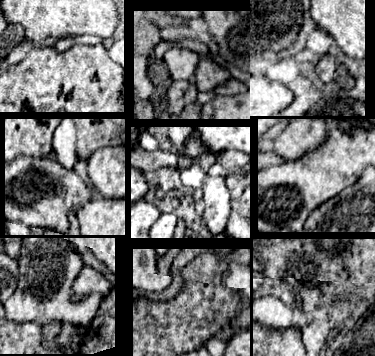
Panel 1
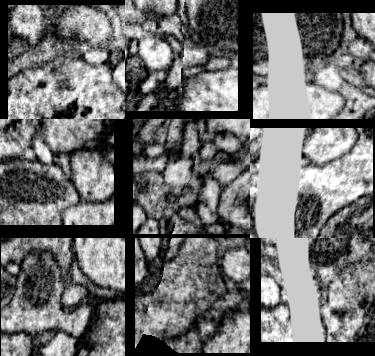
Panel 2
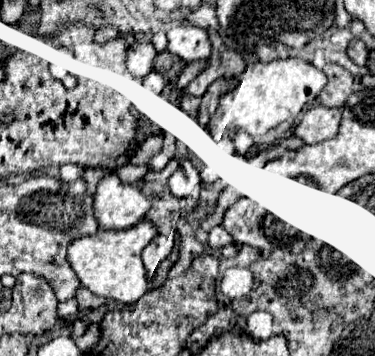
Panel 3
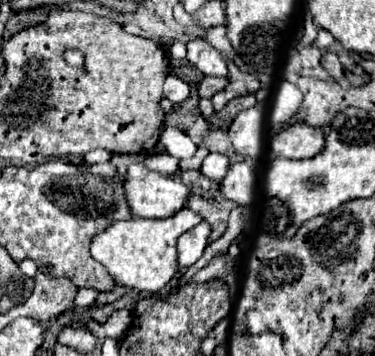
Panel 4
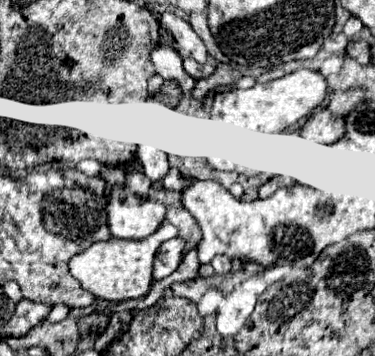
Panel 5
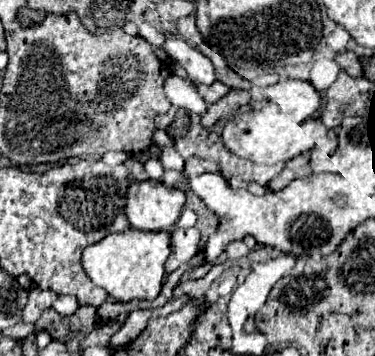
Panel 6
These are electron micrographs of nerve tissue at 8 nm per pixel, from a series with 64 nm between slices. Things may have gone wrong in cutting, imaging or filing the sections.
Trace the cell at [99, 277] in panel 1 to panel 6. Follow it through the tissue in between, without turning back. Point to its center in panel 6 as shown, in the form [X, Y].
[67, 305]

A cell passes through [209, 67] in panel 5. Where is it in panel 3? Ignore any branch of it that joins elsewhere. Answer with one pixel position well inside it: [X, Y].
[191, 71]

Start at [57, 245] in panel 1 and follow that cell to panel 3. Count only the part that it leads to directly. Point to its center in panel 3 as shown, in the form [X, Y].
[34, 310]

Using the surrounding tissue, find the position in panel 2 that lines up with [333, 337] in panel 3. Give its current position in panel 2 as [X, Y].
[370, 302]

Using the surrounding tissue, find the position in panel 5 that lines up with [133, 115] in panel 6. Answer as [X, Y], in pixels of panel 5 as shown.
[127, 85]

